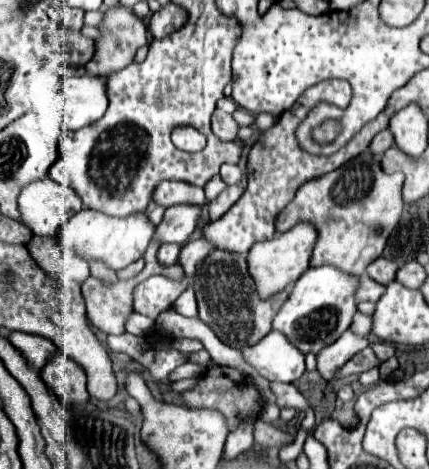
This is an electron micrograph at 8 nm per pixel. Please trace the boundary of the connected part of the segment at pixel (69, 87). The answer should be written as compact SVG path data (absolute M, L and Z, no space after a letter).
M79 76L75 80L63 80L63 126L67 130L79 130L97 122L107 110L105 78Z

